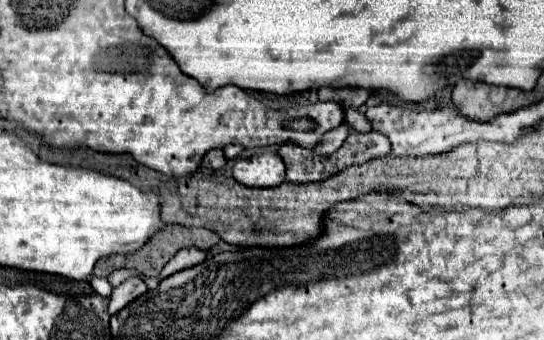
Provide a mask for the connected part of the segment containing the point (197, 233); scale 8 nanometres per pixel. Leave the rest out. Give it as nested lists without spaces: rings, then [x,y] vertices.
[[[165,225],[165,229],[161,229],[159,233],[155,233],[155,237],[151,237],[147,241],[147,245],[143,245],[143,249],[135,251],[135,253],[127,253],[127,255],[111,255],[111,257],[101,257],[95,263],[93,275],[95,277],[107,277],[111,271],[115,269],[135,269],[137,273],[145,275],[145,277],[157,277],[161,273],[161,269],[165,267],[165,263],[179,251],[185,247],[199,247],[199,249],[211,249],[221,241],[221,237],[209,229],[201,229],[201,227],[185,227],[185,225]]]

